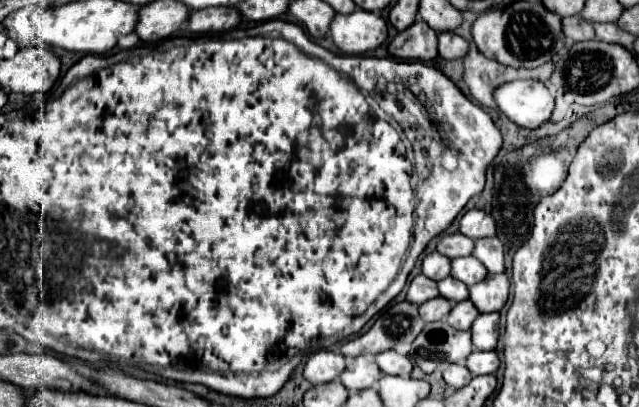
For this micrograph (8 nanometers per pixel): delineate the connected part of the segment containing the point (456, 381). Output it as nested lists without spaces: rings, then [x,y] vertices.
[[[451,363],[451,365],[447,365],[445,371],[443,371],[443,379],[445,379],[445,383],[451,385],[453,389],[461,389],[461,387],[465,387],[465,385],[473,379],[473,375],[469,373],[469,369],[465,369],[465,365]]]

